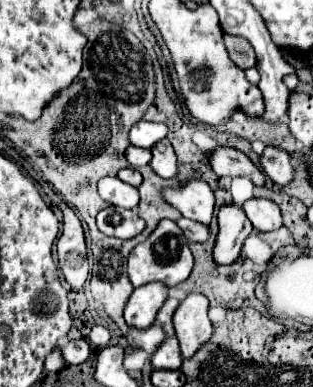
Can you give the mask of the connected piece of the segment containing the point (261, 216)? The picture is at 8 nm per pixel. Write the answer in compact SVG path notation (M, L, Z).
M249 199L243 203L243 211L247 219L253 223L253 227L261 233L275 231L283 225L281 211L277 203L273 203L271 199Z

